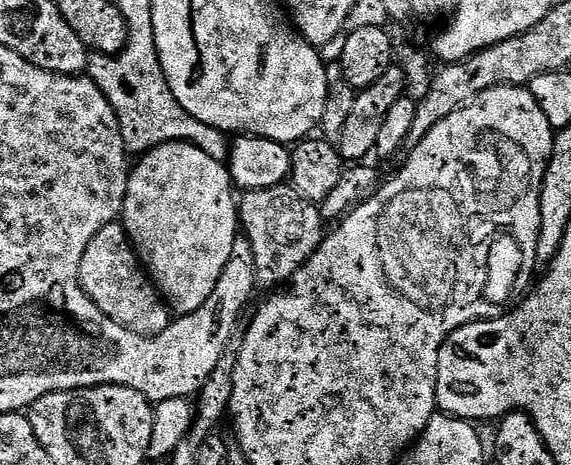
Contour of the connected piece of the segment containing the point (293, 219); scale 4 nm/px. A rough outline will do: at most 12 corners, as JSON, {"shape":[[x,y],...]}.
{"shape":[[290,184],[237,208],[260,286],[286,286],[323,242],[320,206]]}

